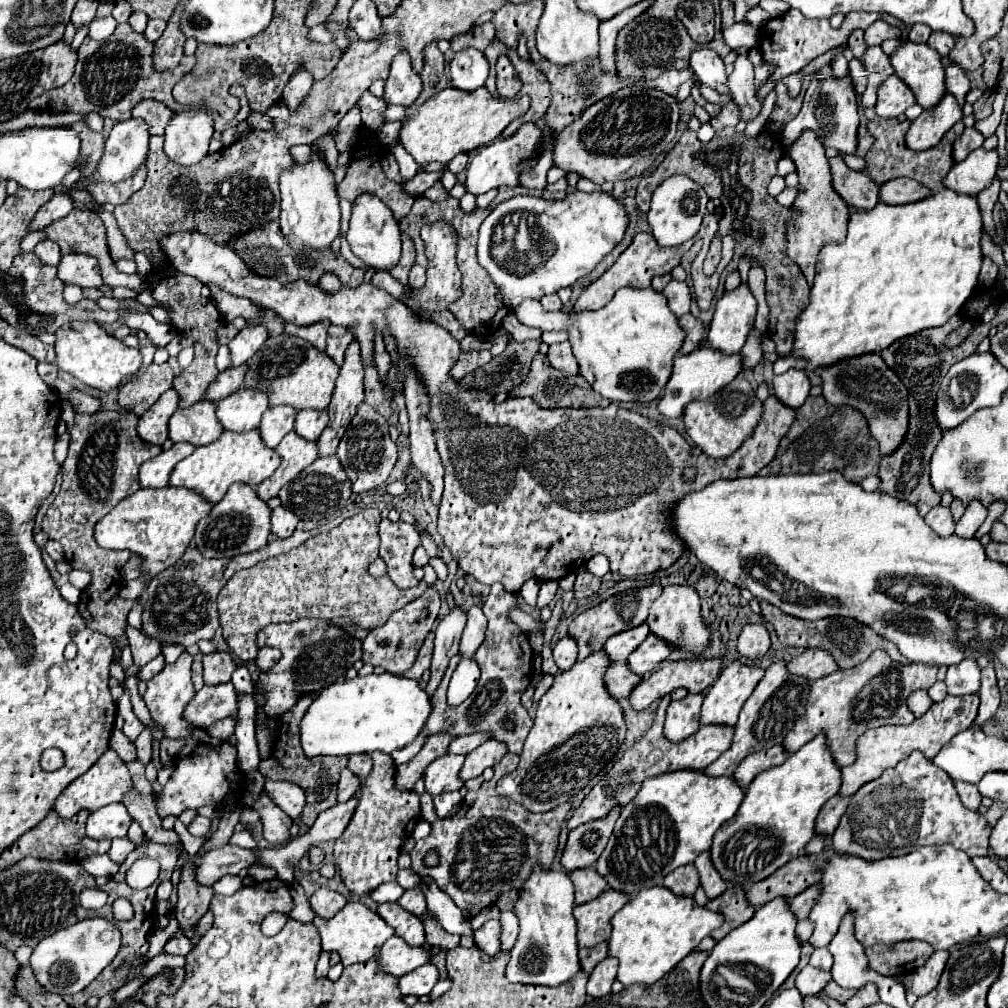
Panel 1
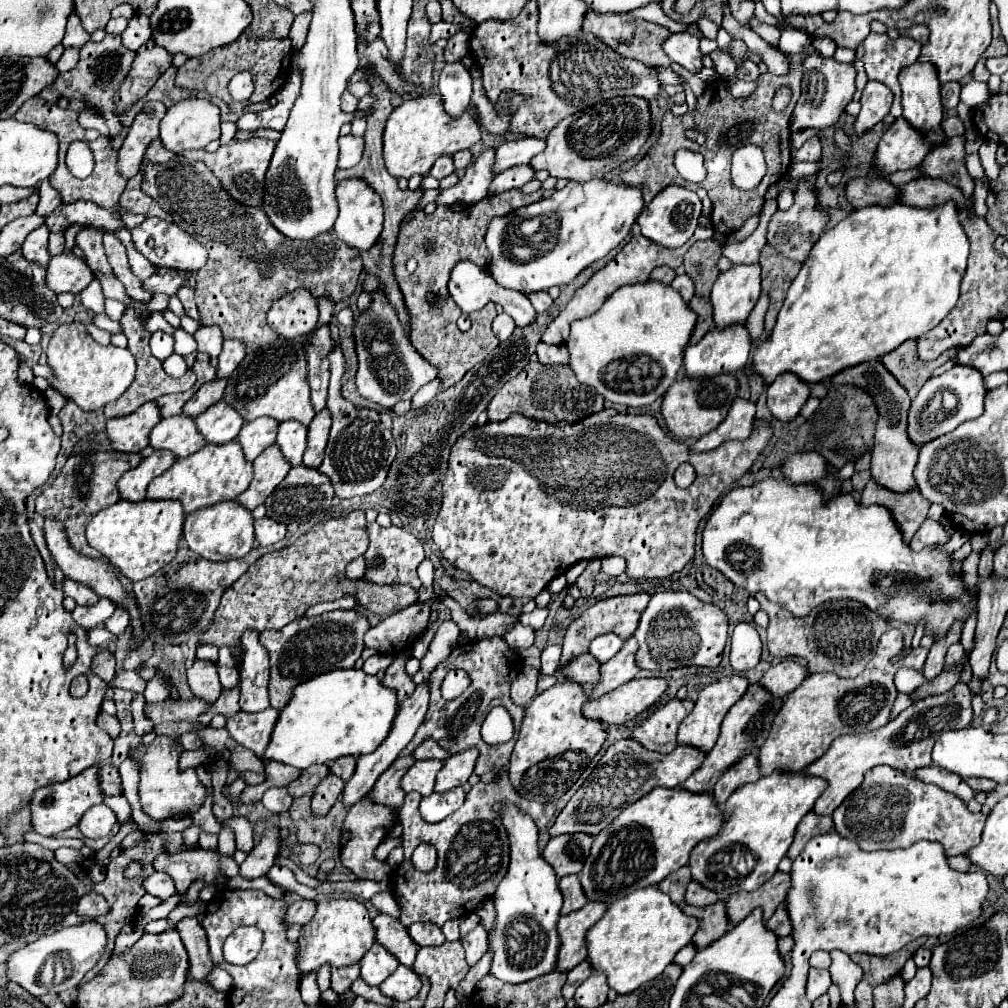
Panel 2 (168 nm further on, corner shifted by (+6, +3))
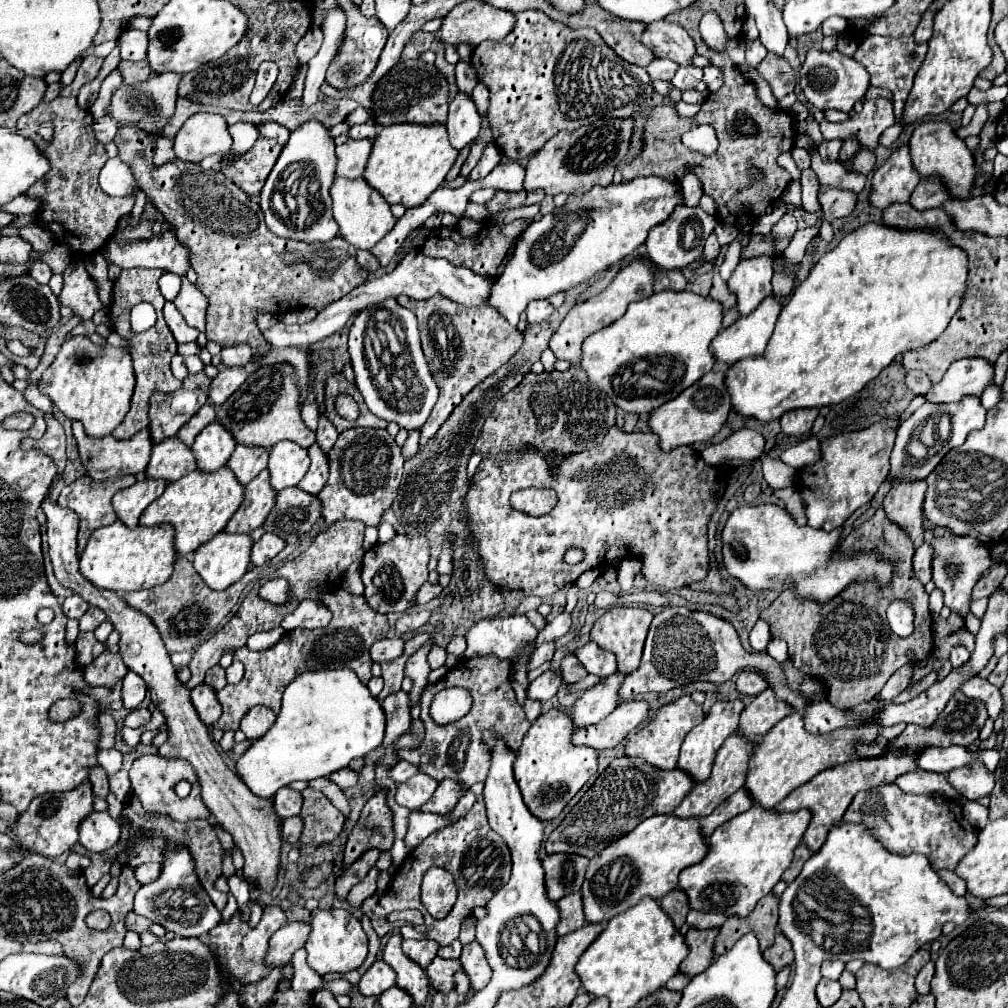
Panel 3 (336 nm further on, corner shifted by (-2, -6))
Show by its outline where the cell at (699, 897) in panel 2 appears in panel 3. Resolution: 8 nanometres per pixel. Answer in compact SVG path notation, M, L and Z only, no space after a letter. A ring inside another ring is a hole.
M690 910L688 912L688 918L686 918L686 924L690 928L720 928L724 924L726 916L724 914L704 914L704 912L696 912L696 910Z

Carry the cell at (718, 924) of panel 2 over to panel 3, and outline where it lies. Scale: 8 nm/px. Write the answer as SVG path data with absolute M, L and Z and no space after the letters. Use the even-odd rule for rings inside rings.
M690 928L686 932L686 942L688 942L688 958L680 964L680 972L686 976L696 976L704 972L712 964L712 948L714 940L718 936L718 930L694 930Z

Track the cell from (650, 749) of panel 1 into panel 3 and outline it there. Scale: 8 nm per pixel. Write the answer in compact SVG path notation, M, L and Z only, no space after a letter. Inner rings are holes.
M616 758L612 764L596 778L596 782L584 792L580 802L568 812L568 816L562 820L558 828L548 836L548 842L544 844L546 854L580 854L584 858L594 858L600 854L606 846L616 842L618 838L632 832L642 820L656 816L656 814L672 814L674 808L684 800L684 796L692 788L692 778L682 770L658 770L652 764L644 762L642 758Z

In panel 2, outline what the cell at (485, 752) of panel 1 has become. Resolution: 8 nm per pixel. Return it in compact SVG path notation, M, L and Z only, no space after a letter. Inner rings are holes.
M466 749L464 753L456 753L456 755L448 757L436 777L434 791L448 791L452 787L464 785L468 781L468 777L474 773L476 757L478 757L476 749Z

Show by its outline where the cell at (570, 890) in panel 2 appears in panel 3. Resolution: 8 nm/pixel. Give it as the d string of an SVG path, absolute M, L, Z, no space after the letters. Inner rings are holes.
M580 892L564 896L560 902L556 902L556 906L560 910L560 922L556 926L558 936L566 936L566 934L570 934L586 924L584 912L582 912L582 894Z

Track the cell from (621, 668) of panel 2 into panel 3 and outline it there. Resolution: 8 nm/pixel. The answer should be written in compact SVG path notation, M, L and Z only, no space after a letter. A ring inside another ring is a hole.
M616 672L608 678L604 678L594 688L586 690L570 708L574 728L590 726L590 724L606 718L618 706L618 688L620 688L622 680L624 680L624 674Z

